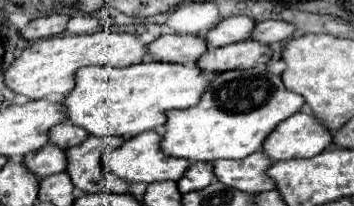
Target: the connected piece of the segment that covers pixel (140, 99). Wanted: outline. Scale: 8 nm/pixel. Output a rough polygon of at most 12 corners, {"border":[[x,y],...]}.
{"border":[[196,64],[86,66],[64,100],[92,136],[132,138],[198,104]]}

